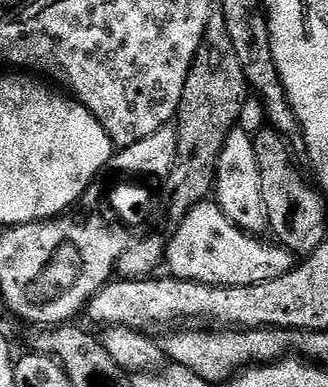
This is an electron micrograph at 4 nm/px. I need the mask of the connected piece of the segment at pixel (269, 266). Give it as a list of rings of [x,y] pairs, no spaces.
[[[213,200],[196,204],[173,230],[174,236],[169,237],[166,246],[164,266],[170,269],[173,277],[185,282],[199,282],[205,286],[264,284],[284,276],[296,265],[295,255],[285,246],[269,246],[261,237],[246,234],[220,212],[218,203]]]

